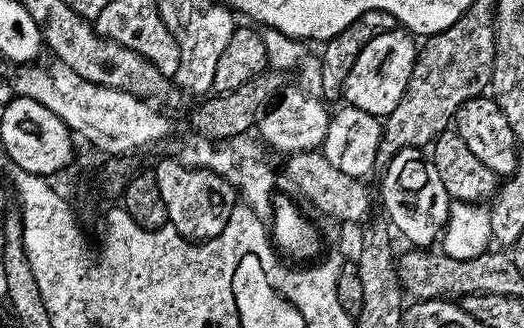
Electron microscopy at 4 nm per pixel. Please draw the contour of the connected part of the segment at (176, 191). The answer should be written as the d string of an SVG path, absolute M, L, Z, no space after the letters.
M178 158L161 161L159 165L154 165L153 171L161 190L161 199L165 202L170 227L192 242L211 240L225 230L225 222L229 222L229 214L233 214L237 203L237 193L228 180L205 168L183 164Z

